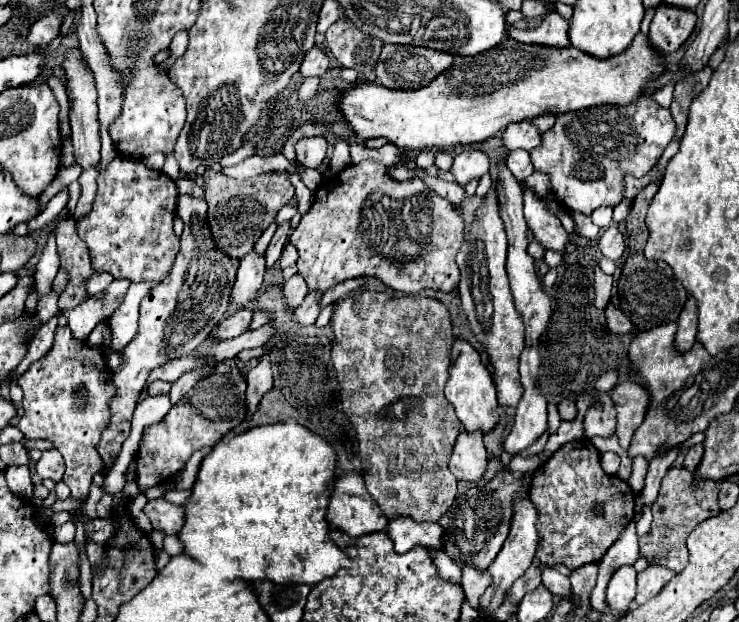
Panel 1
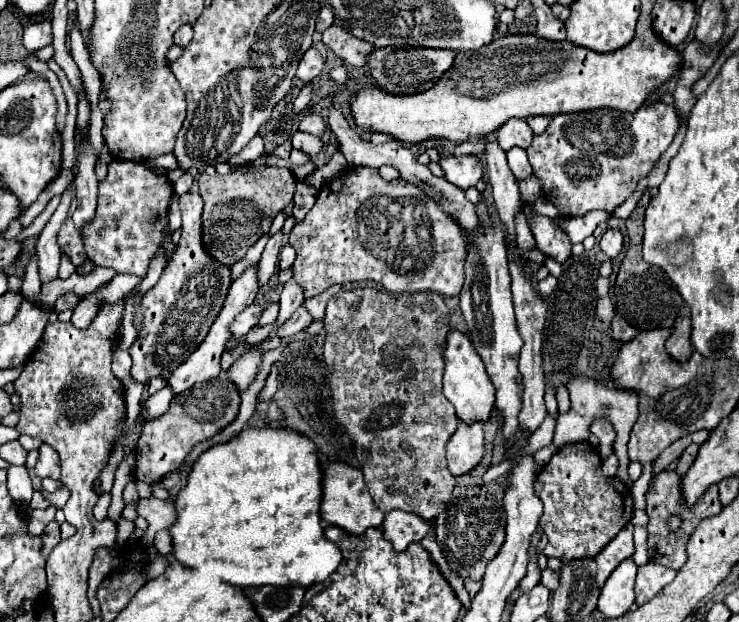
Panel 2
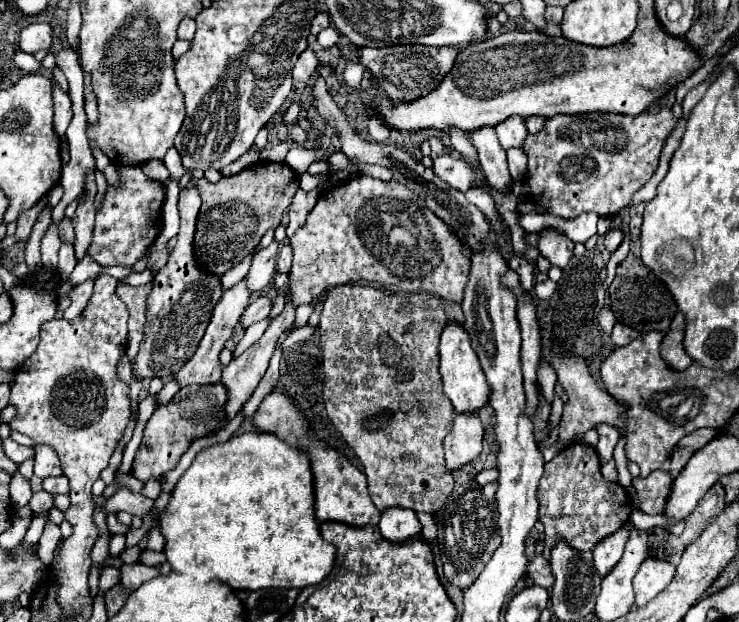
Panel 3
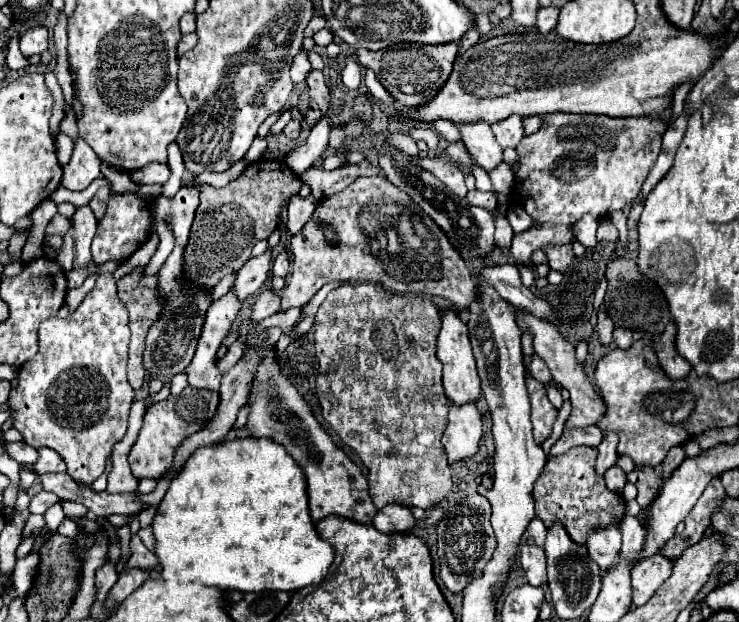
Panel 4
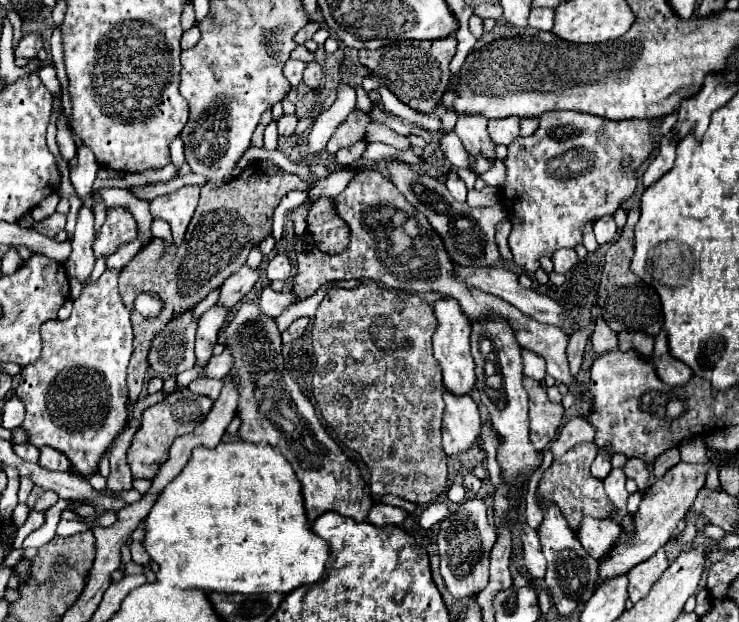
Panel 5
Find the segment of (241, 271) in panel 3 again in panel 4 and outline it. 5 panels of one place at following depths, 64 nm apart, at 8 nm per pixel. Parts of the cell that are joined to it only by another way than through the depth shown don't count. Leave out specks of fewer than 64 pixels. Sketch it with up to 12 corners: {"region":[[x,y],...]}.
{"region":[[234,274],[222,278],[212,290],[212,302],[228,292]]}

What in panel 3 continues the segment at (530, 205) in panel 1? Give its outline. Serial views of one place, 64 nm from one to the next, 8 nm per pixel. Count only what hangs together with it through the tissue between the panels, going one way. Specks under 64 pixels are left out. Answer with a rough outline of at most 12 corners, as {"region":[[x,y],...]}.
{"region":[[548,228],[538,250],[552,266],[566,268],[574,242]]}

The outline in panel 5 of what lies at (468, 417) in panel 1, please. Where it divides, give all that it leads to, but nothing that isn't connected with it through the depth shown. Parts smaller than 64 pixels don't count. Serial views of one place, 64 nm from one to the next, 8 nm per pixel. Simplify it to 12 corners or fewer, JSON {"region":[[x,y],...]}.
{"region":[[452,298],[432,304],[432,336],[444,386],[468,394],[476,382],[470,320]]}

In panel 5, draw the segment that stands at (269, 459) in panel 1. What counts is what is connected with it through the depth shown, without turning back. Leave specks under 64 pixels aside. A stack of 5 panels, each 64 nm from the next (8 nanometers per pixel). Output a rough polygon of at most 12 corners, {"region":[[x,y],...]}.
{"region":[[194,448],[144,520],[158,582],[288,594],[318,582],[278,450]]}

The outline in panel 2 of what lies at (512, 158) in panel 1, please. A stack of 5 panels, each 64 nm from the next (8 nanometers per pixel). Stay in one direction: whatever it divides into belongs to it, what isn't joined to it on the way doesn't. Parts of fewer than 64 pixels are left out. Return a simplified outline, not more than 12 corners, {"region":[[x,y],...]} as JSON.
{"region":[[522,148],[508,150],[508,164],[518,180],[532,174]]}

